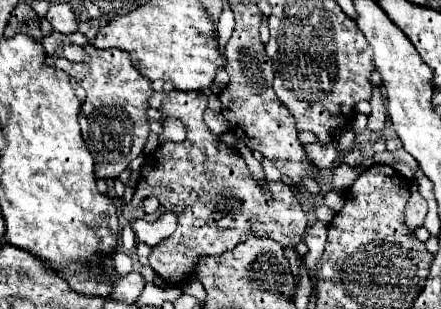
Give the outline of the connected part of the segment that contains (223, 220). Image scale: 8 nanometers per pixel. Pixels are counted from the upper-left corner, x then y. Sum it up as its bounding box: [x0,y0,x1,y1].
[123,91,307,285]

